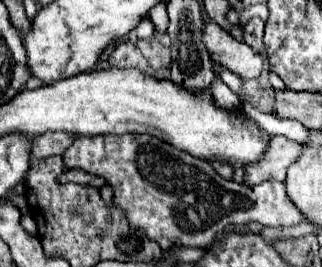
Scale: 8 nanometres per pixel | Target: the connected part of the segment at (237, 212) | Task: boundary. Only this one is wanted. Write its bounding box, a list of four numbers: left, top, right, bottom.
[63,136,305,250]

